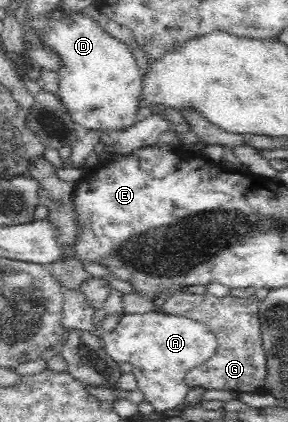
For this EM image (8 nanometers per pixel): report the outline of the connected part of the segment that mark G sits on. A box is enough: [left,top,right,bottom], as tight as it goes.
[161,293,268,393]

